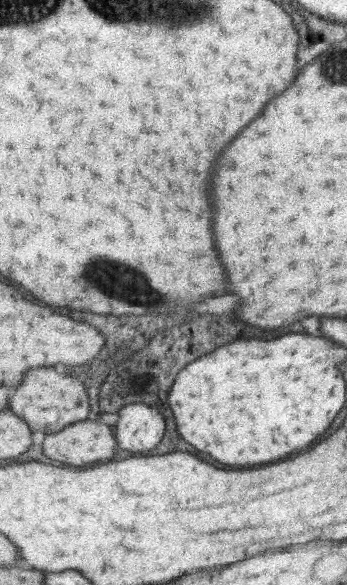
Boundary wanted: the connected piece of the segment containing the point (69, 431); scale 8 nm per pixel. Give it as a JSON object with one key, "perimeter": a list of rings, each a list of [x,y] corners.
{"perimeter":[[[89,419],[73,423],[61,432],[49,433],[42,448],[49,458],[75,466],[111,460],[121,450],[116,429],[101,420]]]}

